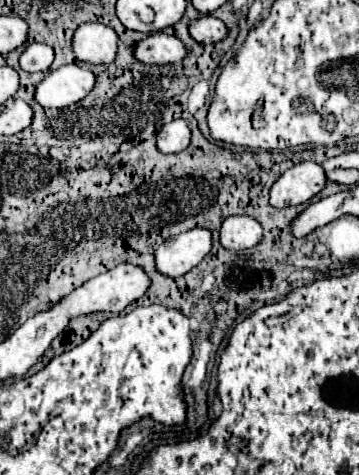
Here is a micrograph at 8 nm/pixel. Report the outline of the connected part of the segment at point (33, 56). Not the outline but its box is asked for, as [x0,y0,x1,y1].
[19,42,53,72]

